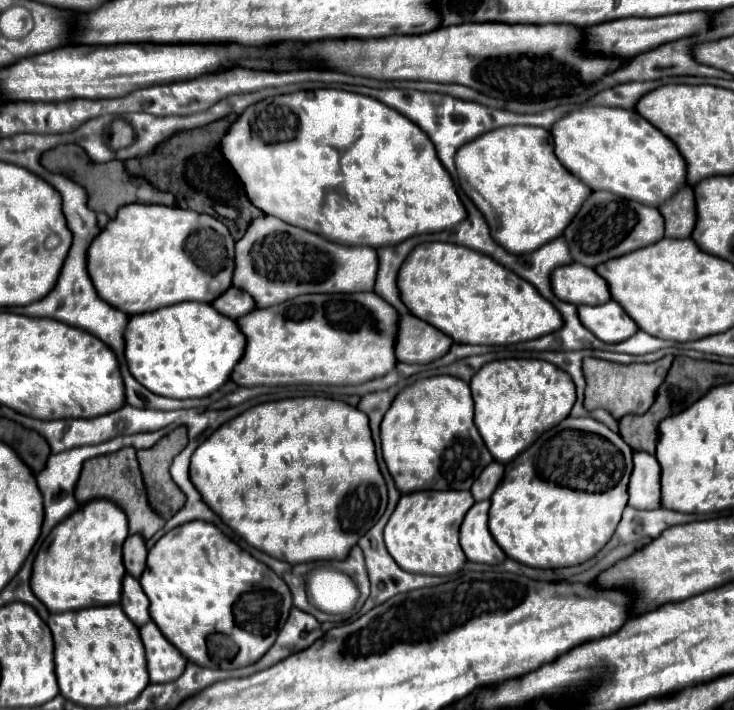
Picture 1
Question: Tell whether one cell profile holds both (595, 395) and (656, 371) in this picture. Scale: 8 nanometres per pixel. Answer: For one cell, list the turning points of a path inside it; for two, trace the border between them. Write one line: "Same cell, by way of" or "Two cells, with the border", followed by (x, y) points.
Same cell, by way of (627, 387)

